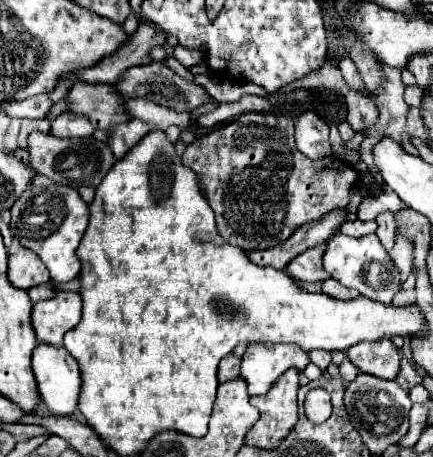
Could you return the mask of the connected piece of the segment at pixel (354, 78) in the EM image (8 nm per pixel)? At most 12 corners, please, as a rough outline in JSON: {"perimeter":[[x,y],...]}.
{"perimeter":[[343,57],[339,61],[345,81],[353,89],[361,89],[365,95],[365,89],[361,75],[355,67],[351,57]]}

